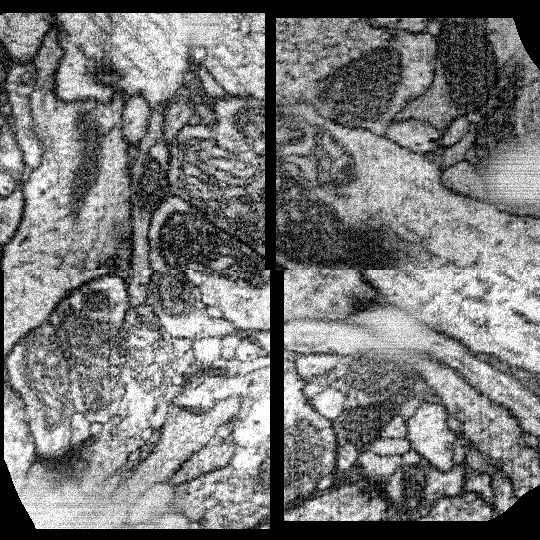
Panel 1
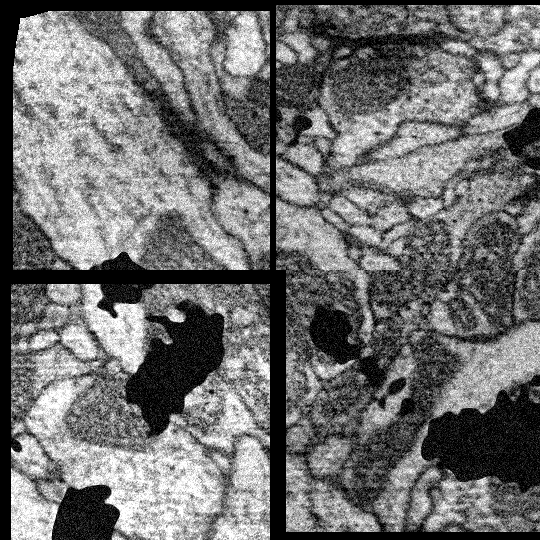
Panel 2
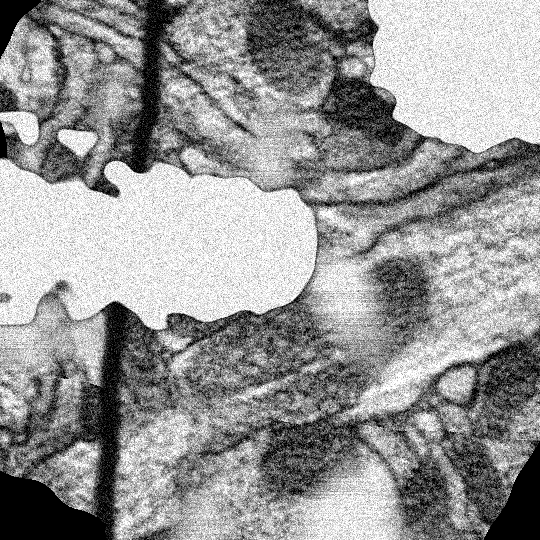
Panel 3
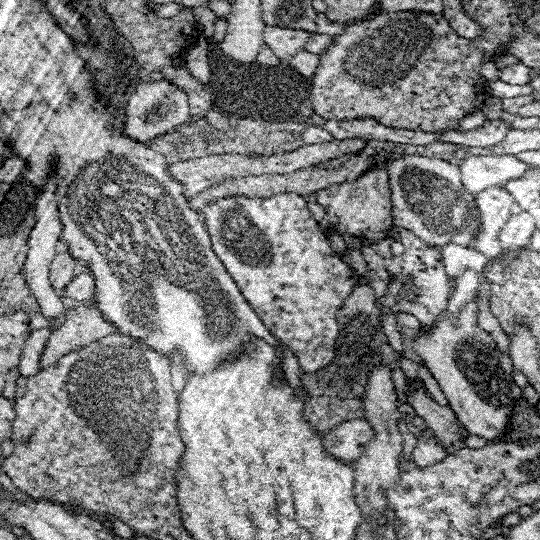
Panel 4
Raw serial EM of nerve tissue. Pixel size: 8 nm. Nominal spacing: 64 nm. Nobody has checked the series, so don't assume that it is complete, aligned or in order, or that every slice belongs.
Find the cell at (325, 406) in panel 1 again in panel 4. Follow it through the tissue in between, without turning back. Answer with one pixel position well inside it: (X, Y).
(370, 130)

